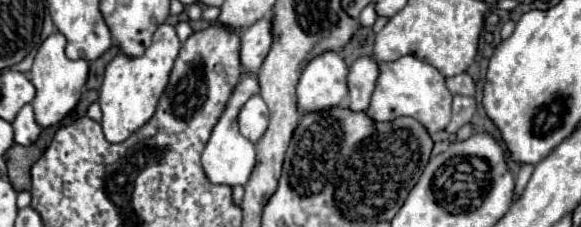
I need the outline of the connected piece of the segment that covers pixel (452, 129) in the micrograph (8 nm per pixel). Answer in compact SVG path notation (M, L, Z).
M453 96L453 114L451 114L451 122L445 128L447 134L455 134L461 126L465 126L471 116L475 114L475 98L471 96Z

